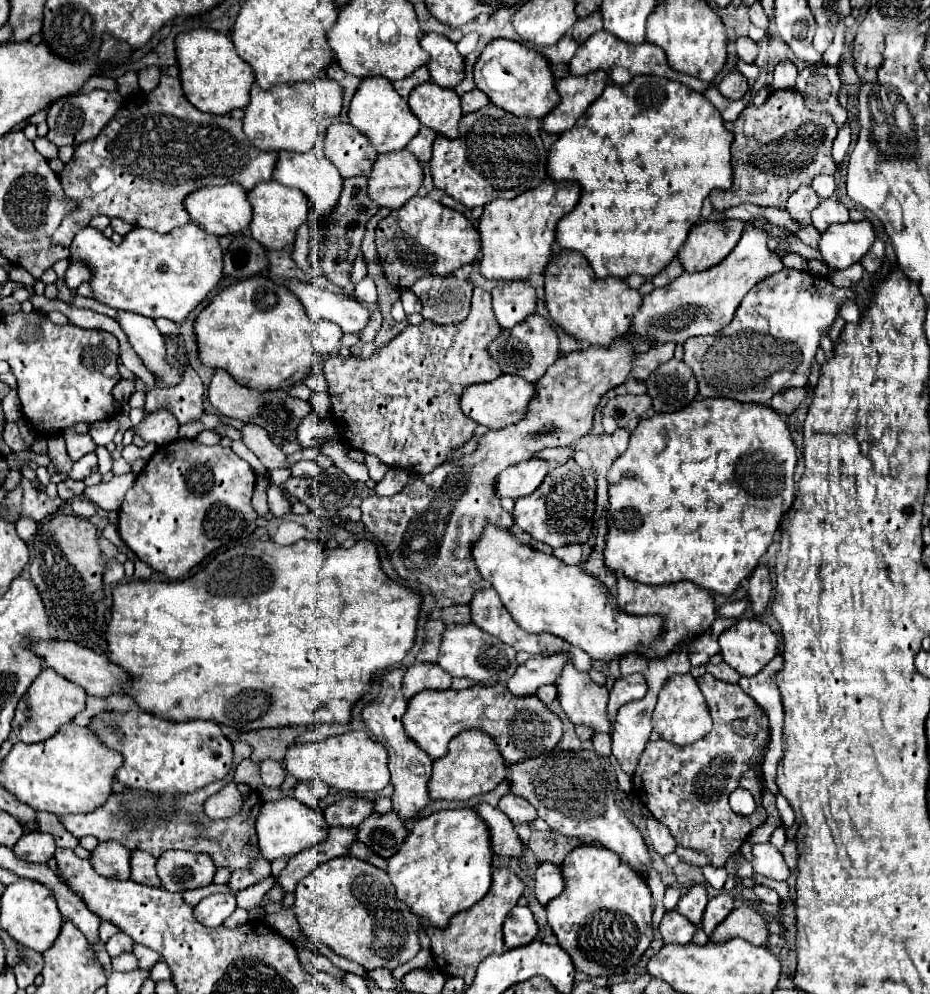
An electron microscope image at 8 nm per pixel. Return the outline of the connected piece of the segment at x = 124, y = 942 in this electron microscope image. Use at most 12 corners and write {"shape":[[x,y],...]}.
{"shape":[[125,932],[109,938],[107,952],[111,958],[133,952],[135,940]]}

